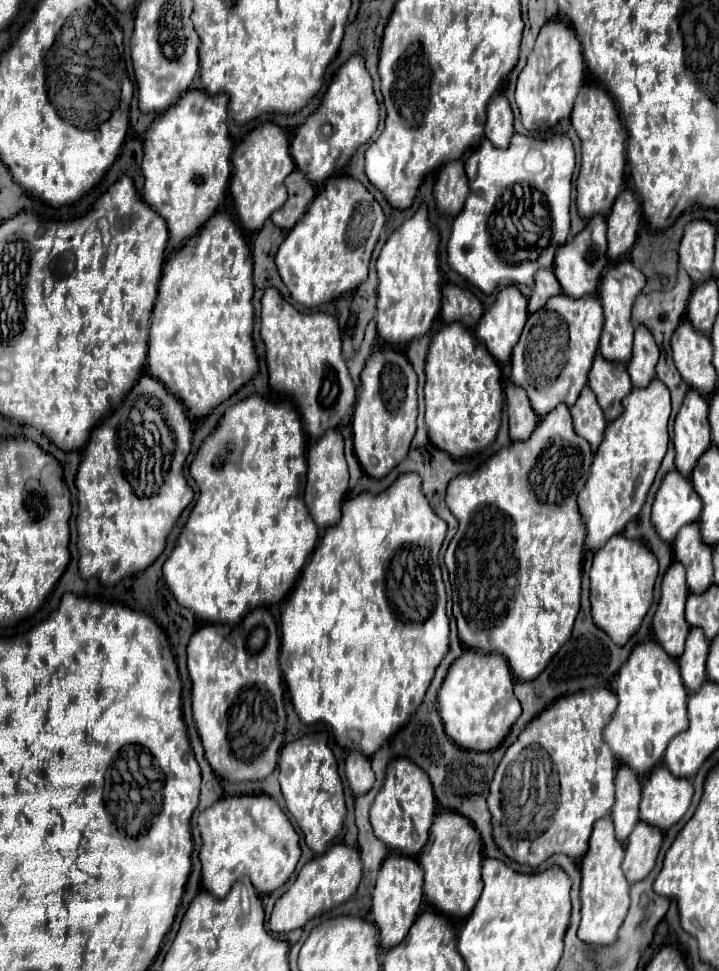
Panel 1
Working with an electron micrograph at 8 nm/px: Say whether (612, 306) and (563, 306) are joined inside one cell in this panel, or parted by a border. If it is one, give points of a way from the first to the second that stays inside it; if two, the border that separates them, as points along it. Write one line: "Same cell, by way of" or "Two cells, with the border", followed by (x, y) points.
Two cells, with the border (597, 295), (600, 304), (602, 305), (604, 315), (604, 325), (602, 335), (600, 338), (598, 354)

